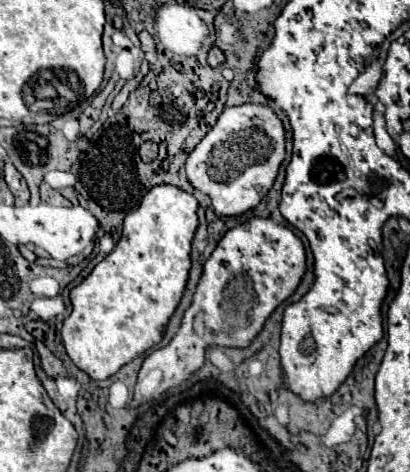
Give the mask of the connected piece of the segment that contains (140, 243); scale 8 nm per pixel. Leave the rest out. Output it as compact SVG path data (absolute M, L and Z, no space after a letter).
M161 184L153 186L141 200L141 206L125 216L123 234L115 250L101 260L93 272L71 290L71 314L65 318L61 328L61 338L65 350L73 364L87 372L93 380L107 380L119 372L121 366L129 364L133 358L145 354L149 348L161 342L165 326L181 302L189 268L191 268L191 240L197 230L199 202L193 194Z

